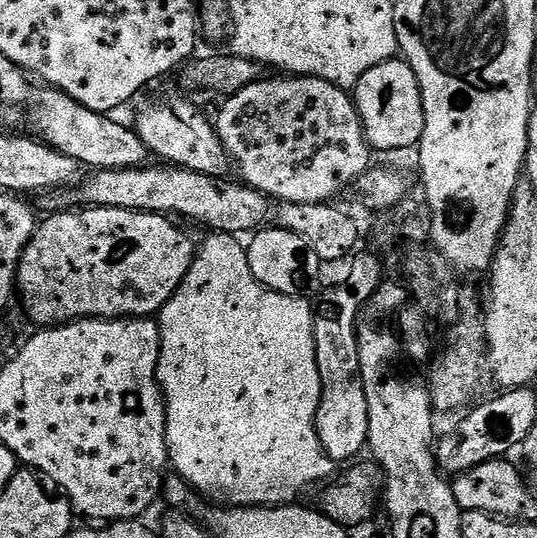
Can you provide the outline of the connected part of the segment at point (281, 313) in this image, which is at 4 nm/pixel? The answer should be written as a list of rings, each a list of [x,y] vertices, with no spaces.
[[[221,233],[207,234],[207,239],[203,243],[197,244],[194,260],[188,269],[188,273],[182,279],[182,284],[176,289],[176,293],[170,300],[163,305],[161,311],[156,316],[156,322],[160,329],[160,361],[158,362],[158,387],[162,391],[162,400],[166,403],[166,444],[168,445],[168,453],[170,454],[169,466],[172,468],[173,474],[178,475],[181,479],[194,488],[195,492],[201,493],[203,496],[215,495],[218,499],[227,499],[227,504],[236,507],[285,507],[294,505],[299,502],[298,499],[305,491],[310,491],[314,486],[325,484],[334,478],[336,474],[336,463],[328,457],[328,453],[324,453],[324,449],[320,445],[320,437],[316,433],[316,413],[320,405],[320,393],[322,386],[320,385],[320,369],[316,369],[316,345],[312,337],[312,325],[314,324],[314,309],[311,300],[297,299],[296,297],[288,297],[284,293],[276,293],[272,289],[268,289],[264,285],[260,285],[260,281],[256,281],[256,277],[252,277],[252,269],[248,265],[248,257],[246,256],[246,248],[239,242],[235,236],[224,235]]]

